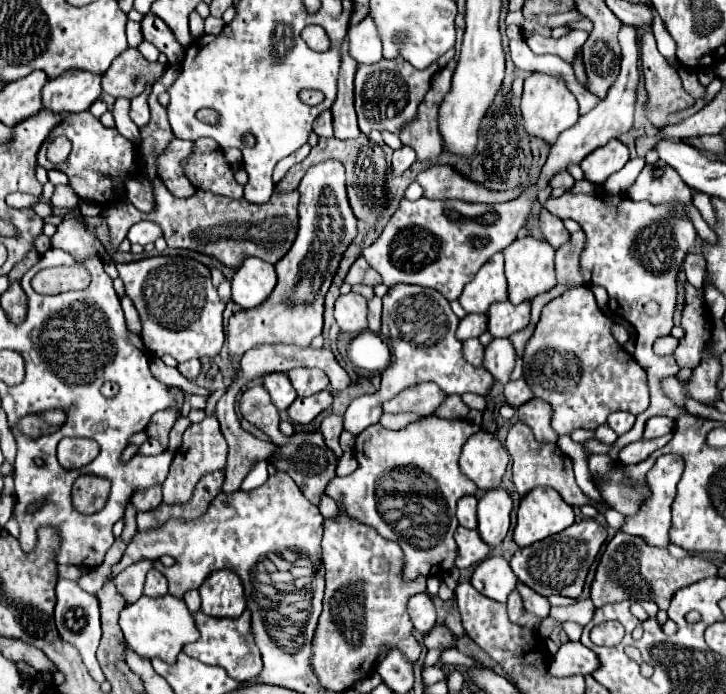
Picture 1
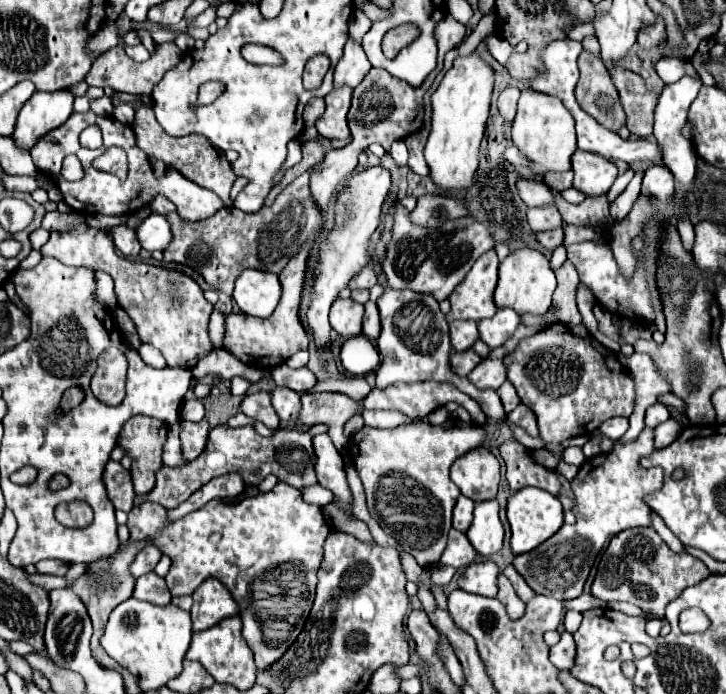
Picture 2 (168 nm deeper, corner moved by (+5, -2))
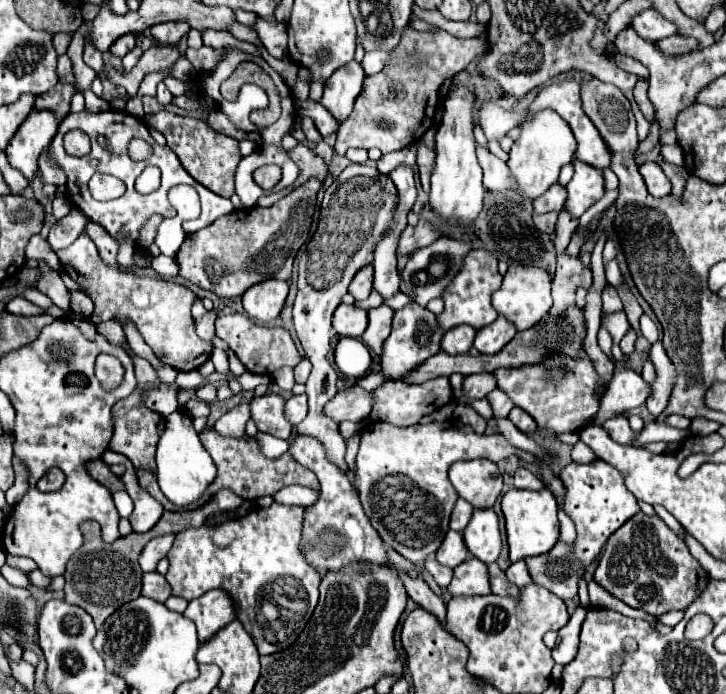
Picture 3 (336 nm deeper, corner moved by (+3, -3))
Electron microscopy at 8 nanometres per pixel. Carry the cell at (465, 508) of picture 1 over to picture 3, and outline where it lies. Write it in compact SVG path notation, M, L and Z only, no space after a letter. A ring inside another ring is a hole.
M458 498L456 506L454 506L454 512L450 516L450 528L456 530L456 532L462 532L466 528L466 524L468 524L472 512L474 512L474 508L466 500Z

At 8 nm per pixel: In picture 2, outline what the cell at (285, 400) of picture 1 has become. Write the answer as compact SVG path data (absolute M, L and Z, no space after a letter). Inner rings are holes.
M274 387L270 391L272 395L272 407L276 409L278 417L284 421L296 419L300 411L300 395L296 391L290 391L288 387Z

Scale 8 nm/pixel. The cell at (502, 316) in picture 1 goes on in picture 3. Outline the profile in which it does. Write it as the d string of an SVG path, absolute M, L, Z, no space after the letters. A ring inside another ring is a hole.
M498 316L496 322L484 326L484 330L478 330L476 338L474 338L474 348L480 354L496 354L500 352L516 334L516 326L512 326L512 322L508 322L504 316Z

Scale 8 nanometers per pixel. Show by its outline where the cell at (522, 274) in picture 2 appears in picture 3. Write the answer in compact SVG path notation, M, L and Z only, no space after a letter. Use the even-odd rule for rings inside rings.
M514 264L504 274L504 282L502 282L500 290L496 290L492 294L492 306L496 308L498 314L506 316L516 326L518 332L520 330L528 330L536 322L540 322L540 318L552 308L550 284L552 284L552 276L546 270L536 268L536 266Z

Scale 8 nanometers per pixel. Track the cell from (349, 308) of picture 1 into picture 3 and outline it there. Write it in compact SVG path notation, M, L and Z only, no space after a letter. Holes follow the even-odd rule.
M340 304L332 320L332 326L340 336L352 336L352 338L360 338L362 332L366 330L366 324L368 324L366 310L348 304Z

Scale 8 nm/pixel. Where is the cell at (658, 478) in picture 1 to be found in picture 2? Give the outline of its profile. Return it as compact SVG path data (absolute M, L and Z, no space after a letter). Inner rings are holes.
M644 429L644 433L626 445L618 445L614 451L610 453L600 453L592 459L586 459L584 465L580 467L578 475L572 479L572 491L574 491L575 503L574 513L576 513L576 523L574 525L564 525L560 527L560 531L556 535L552 535L548 541L544 541L542 545L538 545L536 549L522 553L518 557L514 557L512 565L514 569L524 577L524 581L540 595L548 595L554 599L574 599L582 595L582 587L586 583L586 577L594 565L596 555L600 553L600 549L604 547L604 543L624 531L624 529L632 529L632 527L652 527L652 509L646 505L646 497L650 493L656 493L662 487L664 481L664 469L662 467L652 467L652 469L640 469L638 461L644 455L650 455L654 451L654 431L652 429Z

